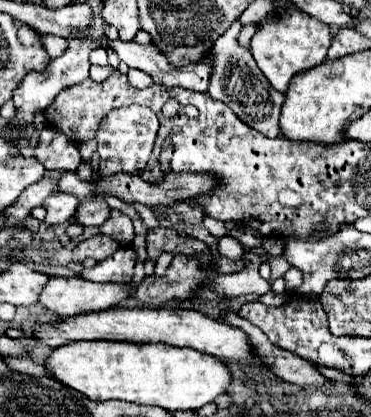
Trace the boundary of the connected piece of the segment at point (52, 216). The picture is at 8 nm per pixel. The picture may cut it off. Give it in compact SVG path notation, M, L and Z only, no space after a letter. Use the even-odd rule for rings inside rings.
M54 193L42 203L42 207L46 209L44 223L48 227L54 227L60 223L68 223L74 217L74 209L78 207L78 199L70 197L68 193Z

